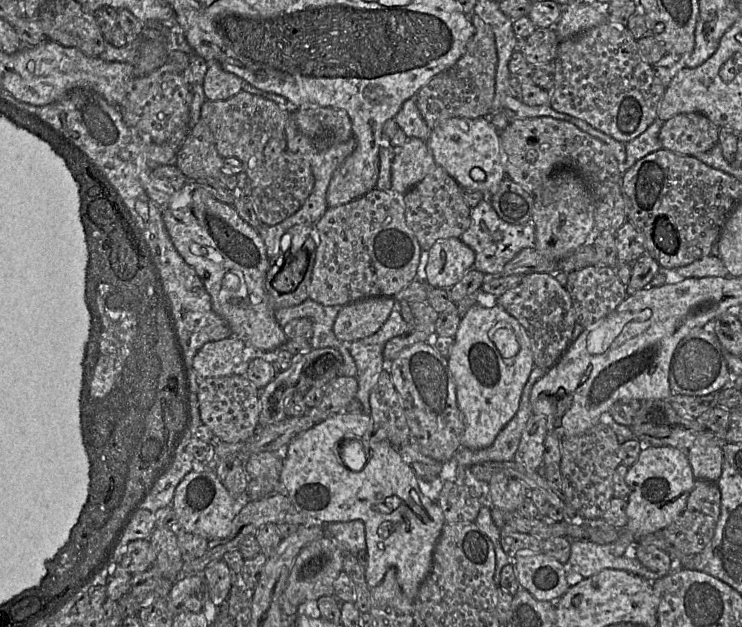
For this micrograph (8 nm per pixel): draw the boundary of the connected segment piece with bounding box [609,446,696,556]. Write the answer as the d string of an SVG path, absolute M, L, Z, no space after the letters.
M643 446L625 476L630 489L626 508L628 522L619 530L618 539L609 544L610 552L614 556L629 555L640 537L661 531L672 524L685 509L695 481L686 451L671 446Z

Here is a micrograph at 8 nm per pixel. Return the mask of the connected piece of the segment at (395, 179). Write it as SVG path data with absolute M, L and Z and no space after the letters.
M409 138L401 148L394 148L391 167L391 190L404 195L437 165L427 144L418 138Z

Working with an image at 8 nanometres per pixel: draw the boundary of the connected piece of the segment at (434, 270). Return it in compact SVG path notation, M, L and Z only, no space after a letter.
M460 238L437 241L429 250L426 283L434 288L449 289L473 268L474 262L474 250Z

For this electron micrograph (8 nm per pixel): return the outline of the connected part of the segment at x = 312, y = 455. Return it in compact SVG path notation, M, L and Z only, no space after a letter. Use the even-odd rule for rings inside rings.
M340 412L316 423L295 436L284 448L280 484L295 509L306 517L321 523L343 523L361 520L365 526L368 565L366 582L370 589L381 583L389 569L394 569L396 581L403 593L413 598L432 568L433 552L438 542L445 519L441 508L425 496L418 485L410 463L402 459L399 451L387 440L370 442L372 435L371 415ZM346 440L361 441L368 456L362 470L349 470L342 462L339 447Z

